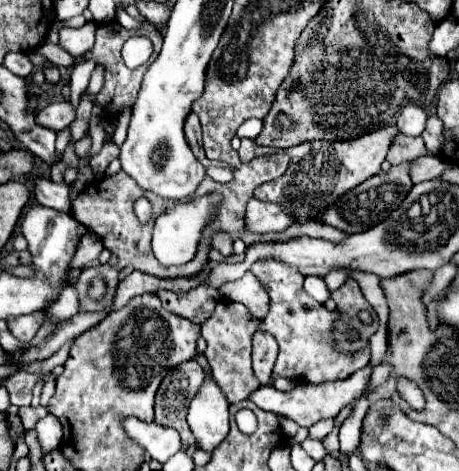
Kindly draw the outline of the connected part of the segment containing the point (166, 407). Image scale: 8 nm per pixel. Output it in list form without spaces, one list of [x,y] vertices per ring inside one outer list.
[[[191,359],[173,367],[171,373],[167,373],[165,379],[161,381],[159,391],[155,395],[155,423],[177,429],[183,447],[195,443],[185,417],[187,417],[187,405],[199,391],[201,383],[203,383],[203,367]]]

